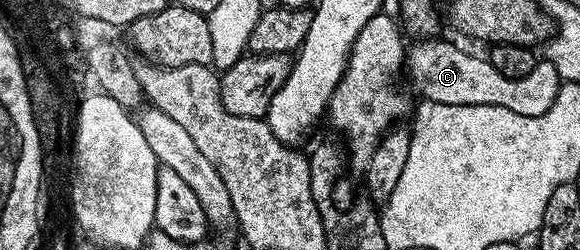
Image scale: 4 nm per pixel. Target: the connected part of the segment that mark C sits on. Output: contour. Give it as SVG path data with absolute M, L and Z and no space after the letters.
M415 41L406 56L405 69L408 74L410 70L410 82L425 101L449 106L495 106L508 108L508 112L519 116L539 118L552 107L562 88L562 78L548 61L538 61L528 76L506 78L485 57L477 58L450 42L438 41Z

